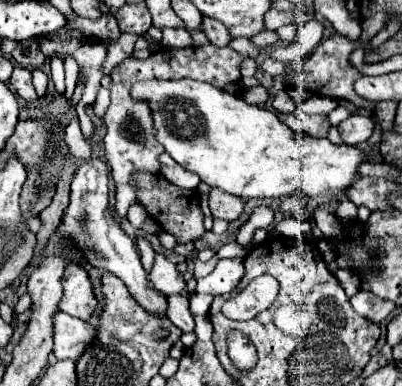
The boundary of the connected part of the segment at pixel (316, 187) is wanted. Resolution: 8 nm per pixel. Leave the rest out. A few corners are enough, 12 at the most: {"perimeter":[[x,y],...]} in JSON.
{"perimeter":[[136,82],[156,140],[242,200],[342,200],[366,158],[208,82]]}

